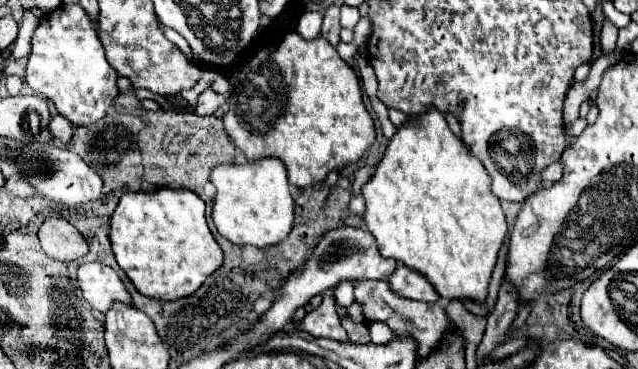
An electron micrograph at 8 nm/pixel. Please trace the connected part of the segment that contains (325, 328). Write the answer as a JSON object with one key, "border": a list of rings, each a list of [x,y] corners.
{"border":[[[332,291],[324,293],[324,301],[318,309],[312,309],[304,321],[298,325],[298,329],[308,331],[314,337],[328,337],[328,339],[336,339],[336,341],[346,341],[348,335],[340,325],[340,319],[336,315],[334,309],[334,297]]]}

